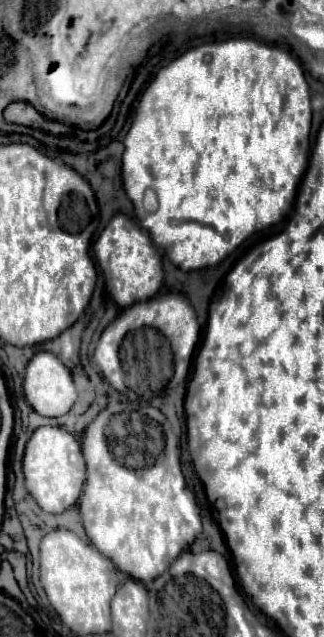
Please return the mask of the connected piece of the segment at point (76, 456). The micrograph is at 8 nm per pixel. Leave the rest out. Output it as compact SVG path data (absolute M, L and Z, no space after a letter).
M38 427L26 443L24 477L28 493L46 513L62 513L78 501L86 479L86 465L80 443L62 427Z

